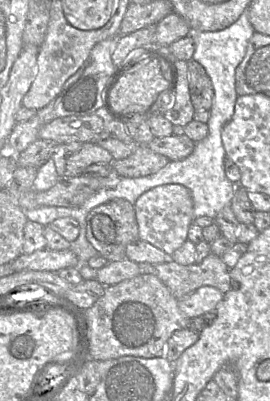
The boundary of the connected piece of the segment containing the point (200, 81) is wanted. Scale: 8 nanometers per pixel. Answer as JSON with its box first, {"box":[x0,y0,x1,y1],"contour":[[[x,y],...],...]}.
{"box":[188,60,214,111],"contour":[[[195,60],[188,63],[188,82],[191,102],[195,110],[210,111],[214,100],[212,81],[205,68]]]}

